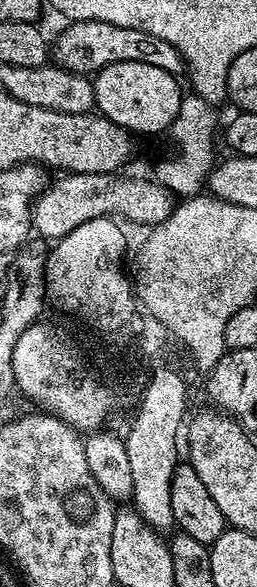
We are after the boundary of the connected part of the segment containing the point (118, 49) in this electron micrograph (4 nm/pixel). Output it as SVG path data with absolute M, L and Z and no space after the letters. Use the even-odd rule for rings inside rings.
M70 21L67 29L52 41L52 53L56 56L57 64L63 69L71 69L73 73L93 74L95 71L119 61L120 63L152 63L152 67L160 67L164 71L178 75L186 69L186 61L168 39L156 39L148 31L136 31L136 27L116 27L116 23L103 21Z

